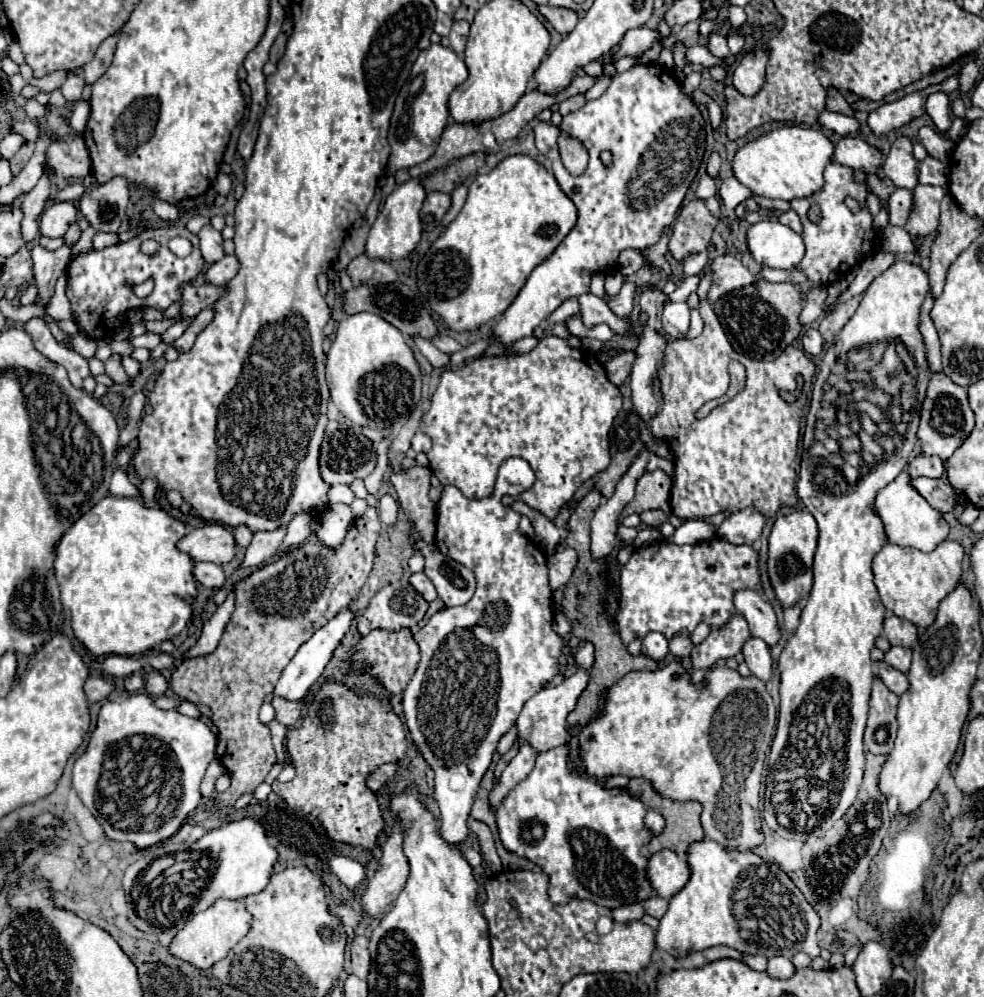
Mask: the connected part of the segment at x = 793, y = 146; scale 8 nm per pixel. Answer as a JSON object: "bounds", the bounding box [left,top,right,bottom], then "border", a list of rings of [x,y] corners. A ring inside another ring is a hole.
{"bounds":[734,127,836,199],"border":[[[780,127],[742,147],[734,157],[734,175],[756,195],[768,199],[802,199],[824,187],[824,167],[832,163],[836,145],[820,129]]]}

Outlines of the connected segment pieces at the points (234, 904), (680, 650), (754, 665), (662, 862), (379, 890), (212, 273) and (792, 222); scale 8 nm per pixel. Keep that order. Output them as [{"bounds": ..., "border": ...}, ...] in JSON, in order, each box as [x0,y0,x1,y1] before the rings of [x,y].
[{"bounds":[170,899,252,969],"border":[[[218,899],[212,907],[194,915],[186,923],[186,927],[176,933],[170,945],[170,953],[186,963],[192,963],[198,969],[210,969],[216,961],[224,959],[226,953],[250,931],[250,925],[252,925],[252,915],[248,915],[248,909],[240,899],[238,901]]]},{"bounds":[670,635,694,659],"border":[[[676,635],[676,637],[670,641],[670,653],[672,653],[672,657],[676,657],[676,659],[690,657],[692,647],[694,647],[694,645],[692,645],[690,637],[686,637],[686,635]]]},{"bounds":[742,639,772,683],"border":[[[748,639],[744,643],[742,655],[746,659],[746,665],[750,667],[752,675],[758,677],[762,683],[768,683],[772,679],[772,659],[770,659],[770,649],[762,639]]]},{"bounds":[648,851,688,899],"border":[[[658,851],[648,861],[650,883],[662,899],[672,899],[684,883],[688,883],[688,861],[680,857],[676,851]]]},{"bounds":[362,827,408,917],"border":[[[394,827],[388,841],[382,845],[382,859],[378,871],[364,883],[362,905],[368,917],[386,913],[404,883],[408,881],[408,859],[404,855],[404,827]]]},{"bounds":[206,255,240,285],"border":[[[226,255],[224,259],[220,259],[218,263],[206,269],[206,279],[212,285],[226,285],[234,279],[238,269],[240,269],[240,261],[236,259],[236,255]]]},{"bounds":[778,211,802,235],"border":[[[786,211],[786,213],[780,213],[778,215],[778,221],[780,223],[784,223],[784,225],[788,225],[790,229],[794,229],[796,233],[800,233],[802,235],[802,223],[800,223],[800,217],[794,213],[794,211]]]}]

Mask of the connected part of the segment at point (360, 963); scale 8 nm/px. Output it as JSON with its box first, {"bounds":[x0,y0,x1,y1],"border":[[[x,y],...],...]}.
{"bounds":[352,937,370,979],"border":[[[356,937],[352,943],[352,973],[360,979],[366,979],[370,971],[370,951],[368,951],[368,939]]]}

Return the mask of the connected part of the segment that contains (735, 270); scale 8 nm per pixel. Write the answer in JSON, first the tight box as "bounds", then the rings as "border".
{"bounds":[708,255,756,303],"border":[[[720,255],[712,259],[710,263],[714,277],[712,277],[712,289],[708,293],[710,303],[716,303],[722,295],[752,285],[756,281],[756,275],[748,271],[748,267],[736,257],[736,255]]]}

